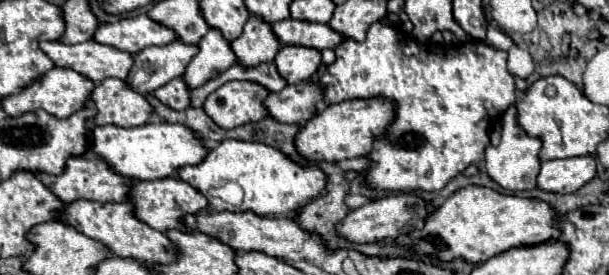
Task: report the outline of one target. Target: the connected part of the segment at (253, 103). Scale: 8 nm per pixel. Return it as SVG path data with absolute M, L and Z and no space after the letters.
M233 80L211 92L203 108L215 124L231 130L267 118L269 112L263 104L267 94L269 90L257 82Z

